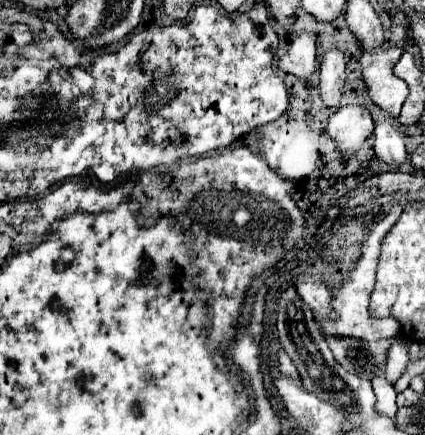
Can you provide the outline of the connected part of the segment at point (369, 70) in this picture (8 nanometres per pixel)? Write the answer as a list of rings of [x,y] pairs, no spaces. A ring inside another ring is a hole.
[[[386,48],[374,54],[366,52],[360,58],[362,78],[366,82],[368,94],[376,106],[380,106],[390,116],[398,116],[400,108],[408,96],[408,86],[404,80],[394,76],[392,68],[400,60],[402,48]]]

